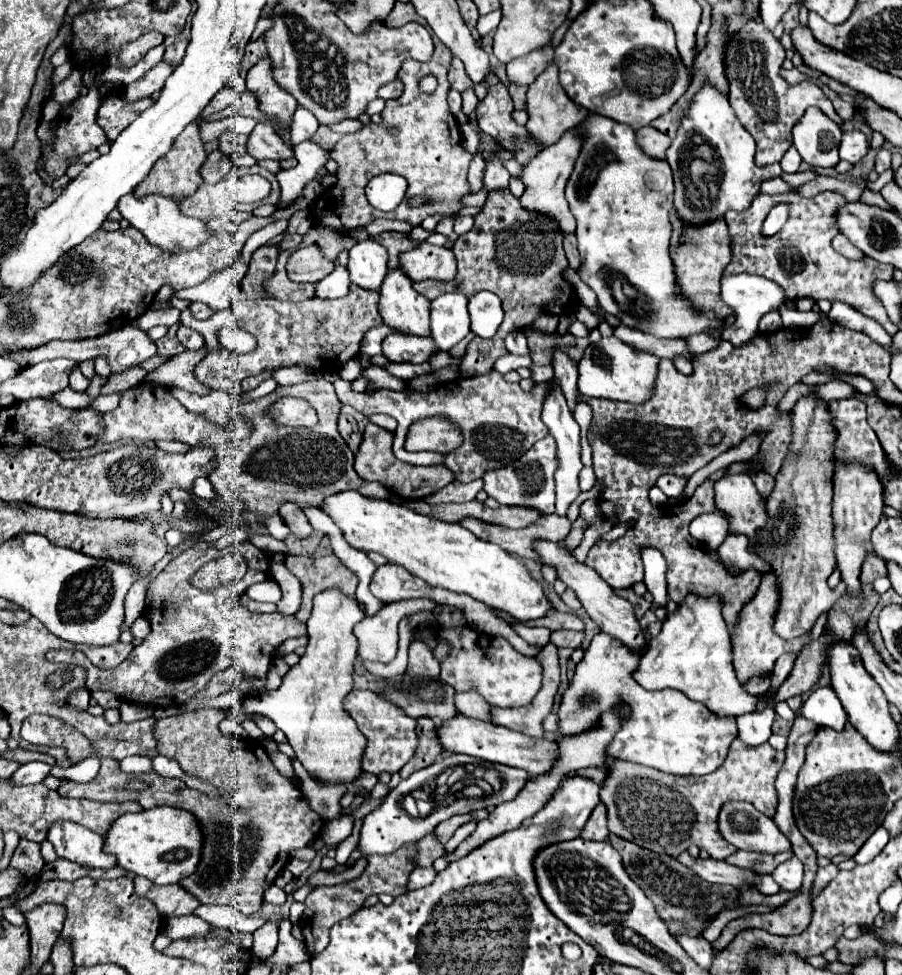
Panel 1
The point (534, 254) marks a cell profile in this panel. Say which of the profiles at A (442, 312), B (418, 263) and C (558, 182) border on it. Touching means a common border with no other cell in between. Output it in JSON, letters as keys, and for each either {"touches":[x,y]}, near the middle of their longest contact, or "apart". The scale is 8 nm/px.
{"A":{"touches":[460,292]},"B":{"touches":[456,265]},"C":{"touches":[542,214]}}

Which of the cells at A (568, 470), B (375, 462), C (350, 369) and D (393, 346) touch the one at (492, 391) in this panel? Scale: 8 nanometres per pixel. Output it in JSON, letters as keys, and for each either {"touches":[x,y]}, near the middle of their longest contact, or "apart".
{"A":{"touches":[542,409]},"B":{"touches":[424,466]},"C":{"touches":[345,379]},"D":"apart"}

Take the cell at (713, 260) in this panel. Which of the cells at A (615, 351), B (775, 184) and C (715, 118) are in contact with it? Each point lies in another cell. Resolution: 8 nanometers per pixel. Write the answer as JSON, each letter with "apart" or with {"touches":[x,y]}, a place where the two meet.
{"A":"apart","B":"apart","C":{"touches":[692,223]}}

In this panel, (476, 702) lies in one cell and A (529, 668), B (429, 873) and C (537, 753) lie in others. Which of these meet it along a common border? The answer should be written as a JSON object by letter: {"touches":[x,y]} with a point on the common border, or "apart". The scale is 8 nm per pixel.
{"A":{"touches":[478,694]},"B":"apart","C":{"touches":[474,718]}}

